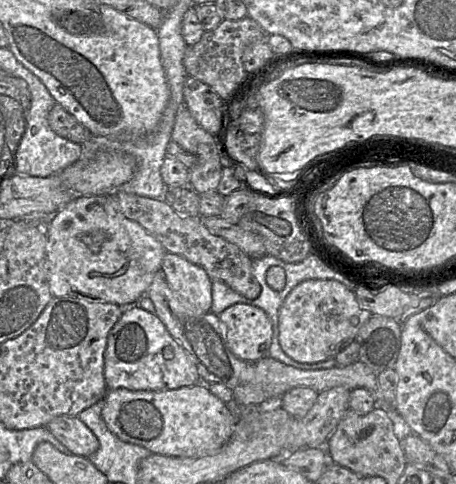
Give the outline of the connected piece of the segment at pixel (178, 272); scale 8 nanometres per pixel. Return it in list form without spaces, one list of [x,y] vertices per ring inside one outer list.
[[[167,252],[163,258],[162,272],[175,294],[203,312],[211,311],[212,280],[202,267]]]

